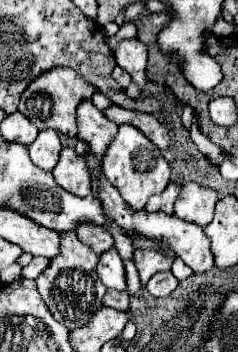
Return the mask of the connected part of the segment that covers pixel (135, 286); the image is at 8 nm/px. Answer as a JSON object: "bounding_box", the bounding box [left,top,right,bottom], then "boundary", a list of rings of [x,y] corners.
{"bounding_box":[124,261,142,297],"boundary":[[[124,261],[124,265],[126,265],[126,293],[130,297],[134,297],[134,295],[138,295],[142,291],[142,283],[140,283],[134,261]]]}

